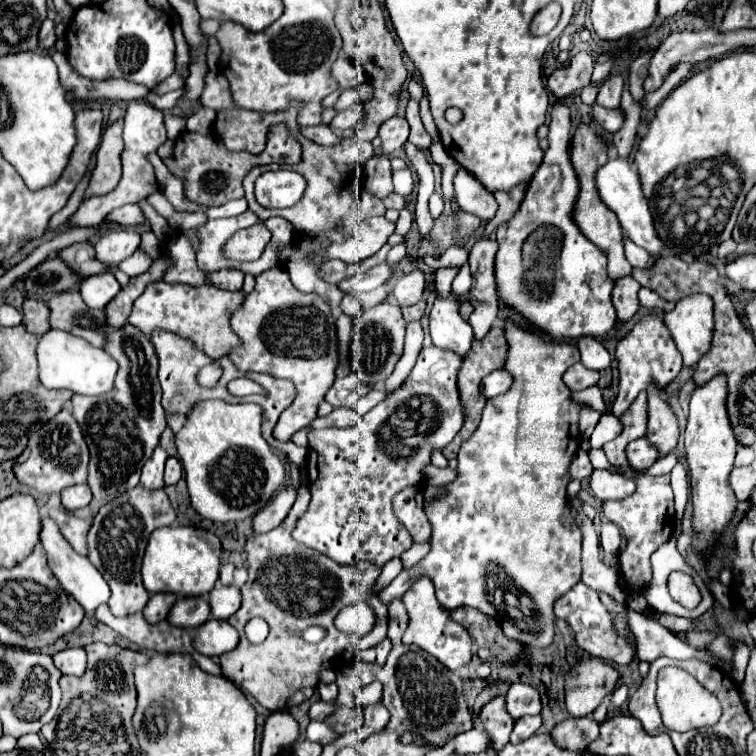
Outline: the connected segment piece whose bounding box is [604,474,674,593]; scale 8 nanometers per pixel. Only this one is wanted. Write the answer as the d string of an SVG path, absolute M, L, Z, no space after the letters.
M670 474L658 477L640 475L636 479L636 493L622 501L606 501L604 515L616 523L626 537L626 549L620 553L620 579L630 593L640 593L652 577L650 555L666 543L674 531L674 493Z

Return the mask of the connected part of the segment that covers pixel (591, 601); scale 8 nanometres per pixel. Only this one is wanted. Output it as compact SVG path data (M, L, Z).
M582 581L576 583L566 595L562 595L554 603L554 615L572 625L577 645L590 656L614 661L618 665L628 665L636 657L636 639L630 641L617 635L612 626L612 616L601 603L597 592L584 585Z

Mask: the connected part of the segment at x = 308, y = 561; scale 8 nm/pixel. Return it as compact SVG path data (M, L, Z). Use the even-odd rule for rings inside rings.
M300 487L296 503L276 529L264 535L252 533L246 539L244 551L248 555L248 581L240 589L242 607L228 619L228 623L240 633L240 643L234 651L220 655L222 675L254 695L254 699L270 711L290 709L308 701L318 687L318 671L324 661L334 659L352 645L350 635L338 631L334 625L334 617L340 609L358 601L370 601L376 617L374 629L370 631L370 647L386 637L388 627L388 609L380 603L378 595L370 593L380 575L380 567L372 567L372 563L340 565L292 539L290 533L300 515L308 509L308 503L310 491L308 487ZM252 617L262 617L270 625L270 633L260 645L252 645L244 635L244 625ZM310 625L326 627L328 635L324 641L312 645L300 637L300 631Z

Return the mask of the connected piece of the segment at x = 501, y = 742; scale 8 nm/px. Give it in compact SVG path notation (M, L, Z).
M496 697L490 703L486 703L482 707L482 713L478 719L490 735L492 749L500 751L508 743L512 727L514 727L514 719L508 715L508 711L504 707L504 697Z

